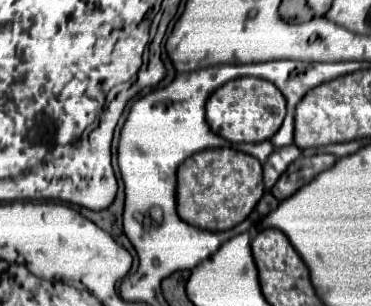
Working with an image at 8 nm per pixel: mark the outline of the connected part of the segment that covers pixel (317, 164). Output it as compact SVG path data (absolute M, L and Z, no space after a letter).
M312 155L312 157L298 157L286 171L280 181L272 187L272 195L282 201L290 195L294 195L302 185L312 181L318 173L324 169L330 169L336 163L338 157L334 155Z

